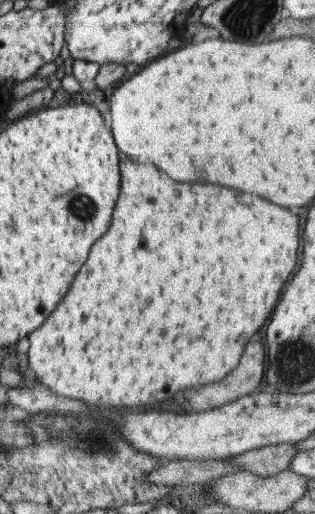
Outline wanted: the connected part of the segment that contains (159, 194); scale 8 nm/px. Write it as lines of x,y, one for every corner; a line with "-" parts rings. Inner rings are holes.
120,162
121,187
112,227
98,239
90,251
88,261
76,275
70,291
62,299
62,303
56,307
56,311
46,319
38,331
32,331
28,335
30,348
28,350
29,366
34,370
37,381
52,389
56,395
82,399
86,403
104,405
104,407
132,407
138,403
150,405
156,401
164,401
174,397
178,391
204,385
212,381
224,379
240,361
242,351
250,337
268,321
270,313
276,307
276,301
280,297
280,291
288,277
292,275
296,263
298,263
298,217
290,213
284,207
278,207
258,195
246,195
234,189
218,187
218,185
196,185
196,183
178,183
170,179
164,171
158,171
152,163
126,163

